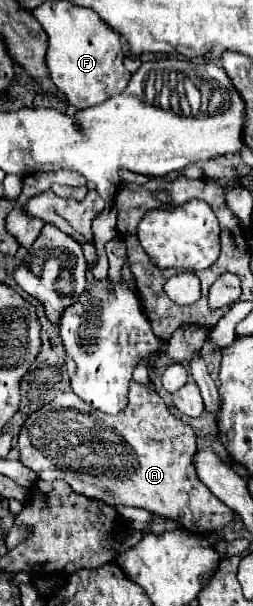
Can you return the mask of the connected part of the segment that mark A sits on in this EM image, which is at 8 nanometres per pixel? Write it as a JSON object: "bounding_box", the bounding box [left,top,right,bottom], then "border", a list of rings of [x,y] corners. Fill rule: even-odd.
{"bounding_box":[19,382,233,534],"border":[[[131,382],[129,386],[129,404],[121,414],[111,416],[99,410],[93,410],[73,392],[61,392],[41,410],[33,412],[21,426],[19,440],[19,460],[31,468],[41,480],[65,480],[77,494],[85,494],[97,500],[105,500],[113,506],[135,506],[155,512],[163,518],[181,518],[187,530],[205,534],[215,526],[231,522],[233,510],[227,508],[215,494],[199,480],[193,456],[197,452],[195,432],[191,426],[175,418],[163,398],[155,392],[149,392],[145,386]]]}

